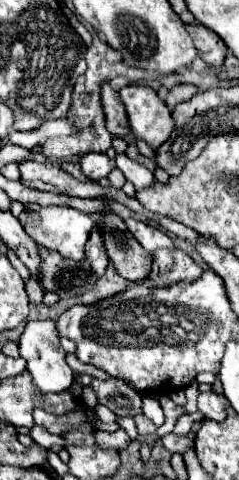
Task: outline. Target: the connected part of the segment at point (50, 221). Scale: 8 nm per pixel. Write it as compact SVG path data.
M31 203L27 209L35 209L42 222L40 226L29 235L41 247L61 253L69 259L83 259L85 257L85 243L89 233L95 225L93 217L81 213L73 207L59 207L59 205L40 206Z

